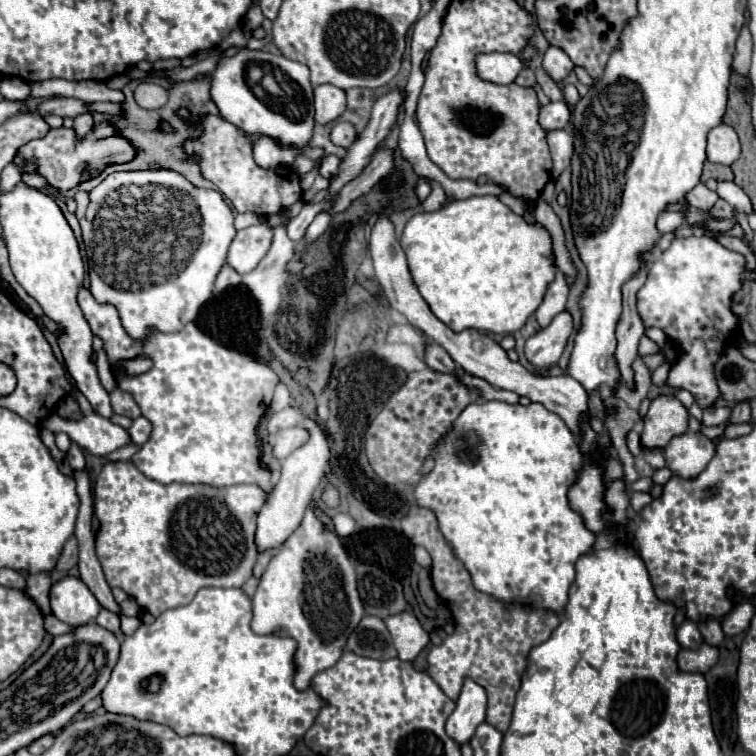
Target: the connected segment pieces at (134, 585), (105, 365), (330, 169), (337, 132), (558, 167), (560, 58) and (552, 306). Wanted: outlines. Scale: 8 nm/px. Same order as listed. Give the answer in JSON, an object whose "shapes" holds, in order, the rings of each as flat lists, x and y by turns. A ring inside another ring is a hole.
{"shapes":[[[107,462,101,470,101,474,95,480,93,486,93,494,95,494,95,516,101,522,101,528,97,532,97,558,103,566,105,578,109,582,111,588,121,588,125,590,131,598,135,598,135,602,149,614,159,616,169,608,177,608,177,606,185,606,193,600,193,596,197,594,199,588,205,586,217,586,217,588,241,588,253,574,253,566,257,562,257,546,255,546,255,530,257,530,257,514,261,510,261,506,265,504,265,492,255,486,255,484,237,484,237,486,227,486,227,488,213,488,213,486,203,486,203,484,159,484,155,480,145,478,131,462]],[[101,350,99,356,97,356,97,374,99,374,101,386,103,386,107,392,111,392,111,390,117,388,115,376,113,376,113,372,111,372,111,368,109,368,109,362,107,362,107,356,105,356,103,350]],[[325,156,323,158,323,164,321,164,321,176,325,178,333,178,337,174,337,168,339,168,339,158,337,156]],[[337,122,333,126,333,130,331,130,333,144,343,146,343,148,347,148,355,140,355,136,357,136,357,130,355,130,355,126,351,122]],[[551,130,547,132,547,142,553,156,553,178,557,178,571,164,573,134,569,130]],[[549,46,549,50,543,56,543,70,551,76,553,82,561,82,563,78,567,78,573,66,575,64,569,60,569,56,561,48]],[[557,270,553,282,547,286,547,292,545,292,545,298,543,298,541,306,539,306,537,312,535,312,535,318,537,318,537,322,541,324,541,328,545,328,559,312,563,312,567,294,569,294,567,278,565,278,563,272]]]}

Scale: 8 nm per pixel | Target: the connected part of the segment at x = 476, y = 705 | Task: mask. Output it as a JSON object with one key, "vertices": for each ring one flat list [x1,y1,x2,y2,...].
{"vertices":[[465,680,463,690,457,698,457,706,453,714,447,718,445,732,461,746,469,742,481,722,485,722,487,694,473,680]]}

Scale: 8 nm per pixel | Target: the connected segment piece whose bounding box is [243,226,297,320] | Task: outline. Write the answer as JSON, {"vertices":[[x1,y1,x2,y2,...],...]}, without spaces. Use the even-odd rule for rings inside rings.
{"vertices":[[277,226,267,256,259,262,255,270,243,274,243,284,255,298,261,320,265,320,271,314,277,314,281,306,281,286,287,278,285,264,291,260,295,246,297,244,287,238,287,232,281,226]]}

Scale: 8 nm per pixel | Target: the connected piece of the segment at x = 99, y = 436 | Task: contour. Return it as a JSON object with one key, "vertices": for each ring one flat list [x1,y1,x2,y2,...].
{"vertices":[[45,328,43,330,45,332,45,338,47,338,47,342,51,344,51,348,53,348,53,354,55,354,55,358,63,364,63,368,65,368,65,376,69,378,69,382,71,382,71,388,73,388,73,394,75,394,75,398,77,398,77,402,79,402,79,406,81,406,81,420,65,420,65,418,61,418,61,416,55,414,49,416,45,422,43,422,43,428,47,428,47,430,51,430,53,434,57,434,57,432,65,432,65,434,69,434,69,438,75,442,75,444,79,444,81,448,85,448,87,452,91,452,93,456,105,456,105,454,109,454,109,452,113,452,113,450,117,450,117,448,121,448,121,446,127,446,129,444,129,434,121,428,121,426,117,426,117,424,113,424,109,418,103,418,103,416,99,416,93,408,91,408,91,404,87,402,87,398,77,390,77,386,75,386,75,382,73,382,73,378,69,376,69,372,67,372,67,366,65,366,65,360,63,360,63,354,61,354,61,350,59,350,59,346,57,346,57,338]]}

